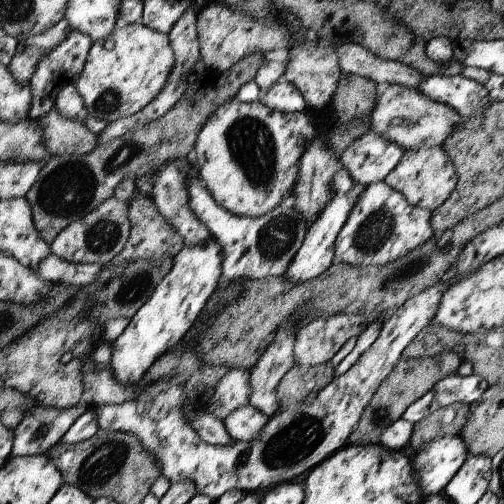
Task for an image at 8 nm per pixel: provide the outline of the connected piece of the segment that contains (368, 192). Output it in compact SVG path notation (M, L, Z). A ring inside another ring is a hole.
M385 181L371 183L357 201L347 224L337 237L334 262L354 267L362 265L380 267L408 255L434 235L430 211L411 206L402 194L388 187Z

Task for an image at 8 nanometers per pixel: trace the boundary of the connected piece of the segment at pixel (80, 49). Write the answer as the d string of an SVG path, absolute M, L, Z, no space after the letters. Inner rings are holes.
M72 29L63 42L51 49L40 61L37 62L37 70L33 73L29 86L33 92L33 105L29 113L29 119L40 119L54 107L60 90L67 85L76 85L93 41L90 36Z

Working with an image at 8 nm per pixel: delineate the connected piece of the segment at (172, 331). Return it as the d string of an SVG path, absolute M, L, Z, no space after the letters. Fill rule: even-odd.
M212 235L201 245L186 245L173 257L172 267L155 287L150 299L134 314L124 332L110 344L110 366L120 383L141 383L156 360L178 346L219 288L223 267L224 252Z

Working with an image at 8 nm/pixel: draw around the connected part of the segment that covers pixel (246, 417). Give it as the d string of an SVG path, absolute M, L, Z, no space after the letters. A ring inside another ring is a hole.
M250 404L239 407L223 420L225 430L234 441L249 442L258 438L269 423L269 418Z

